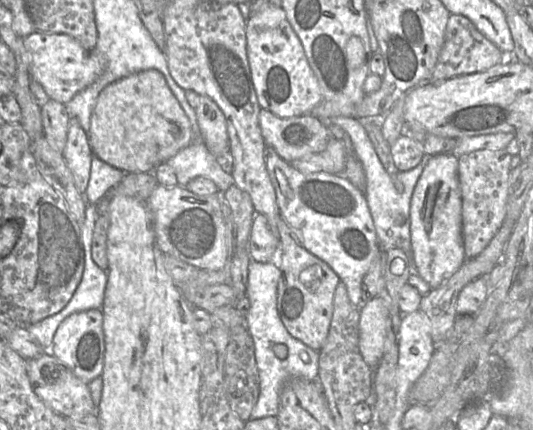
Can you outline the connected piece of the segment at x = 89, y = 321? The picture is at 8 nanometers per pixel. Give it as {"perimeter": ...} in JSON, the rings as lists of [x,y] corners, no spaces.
{"perimeter":[[[90,309],[73,313],[64,319],[54,335],[51,353],[87,384],[101,376],[105,356],[102,311]]]}

